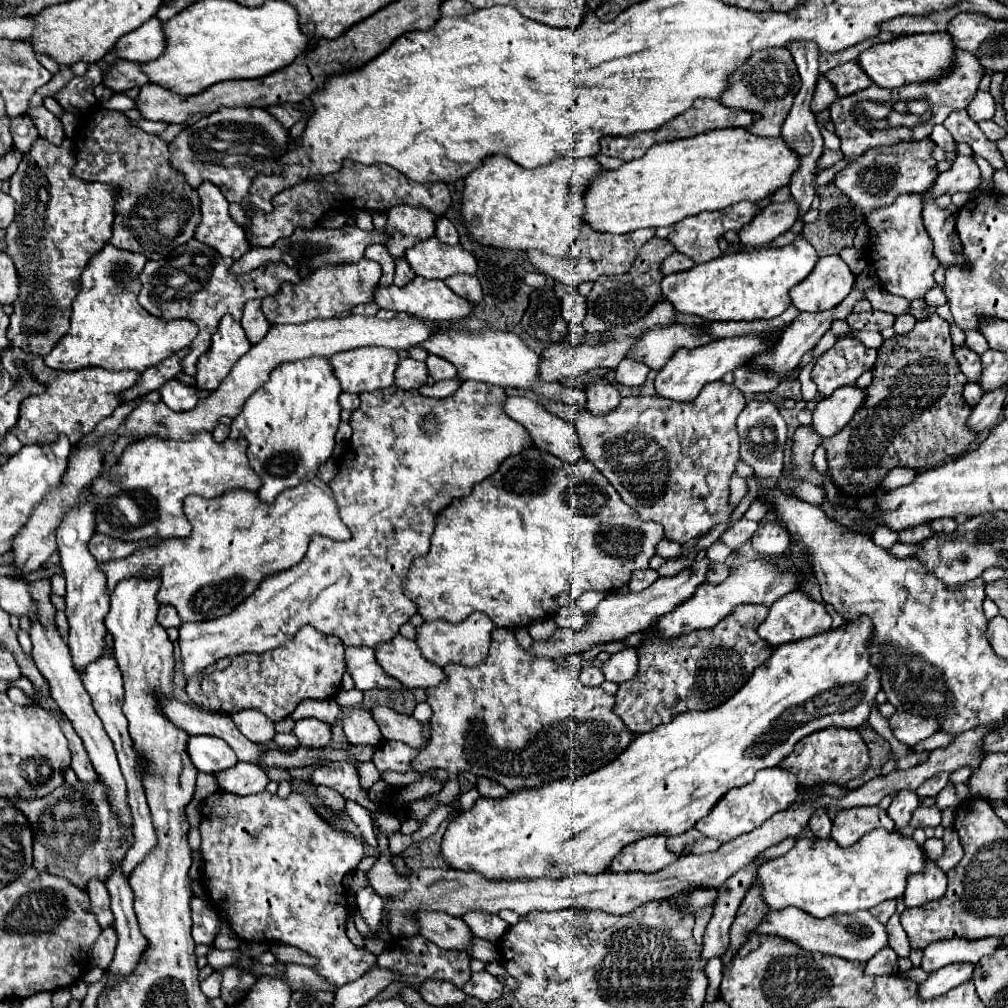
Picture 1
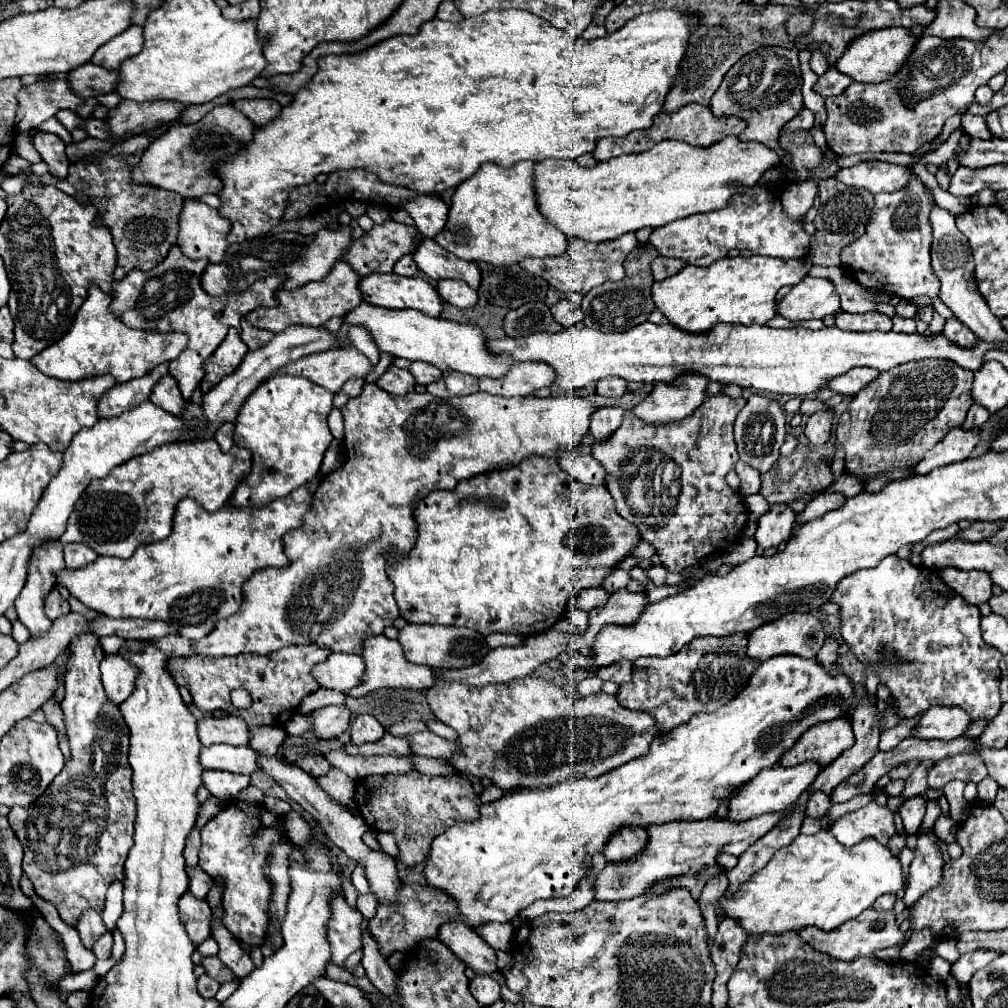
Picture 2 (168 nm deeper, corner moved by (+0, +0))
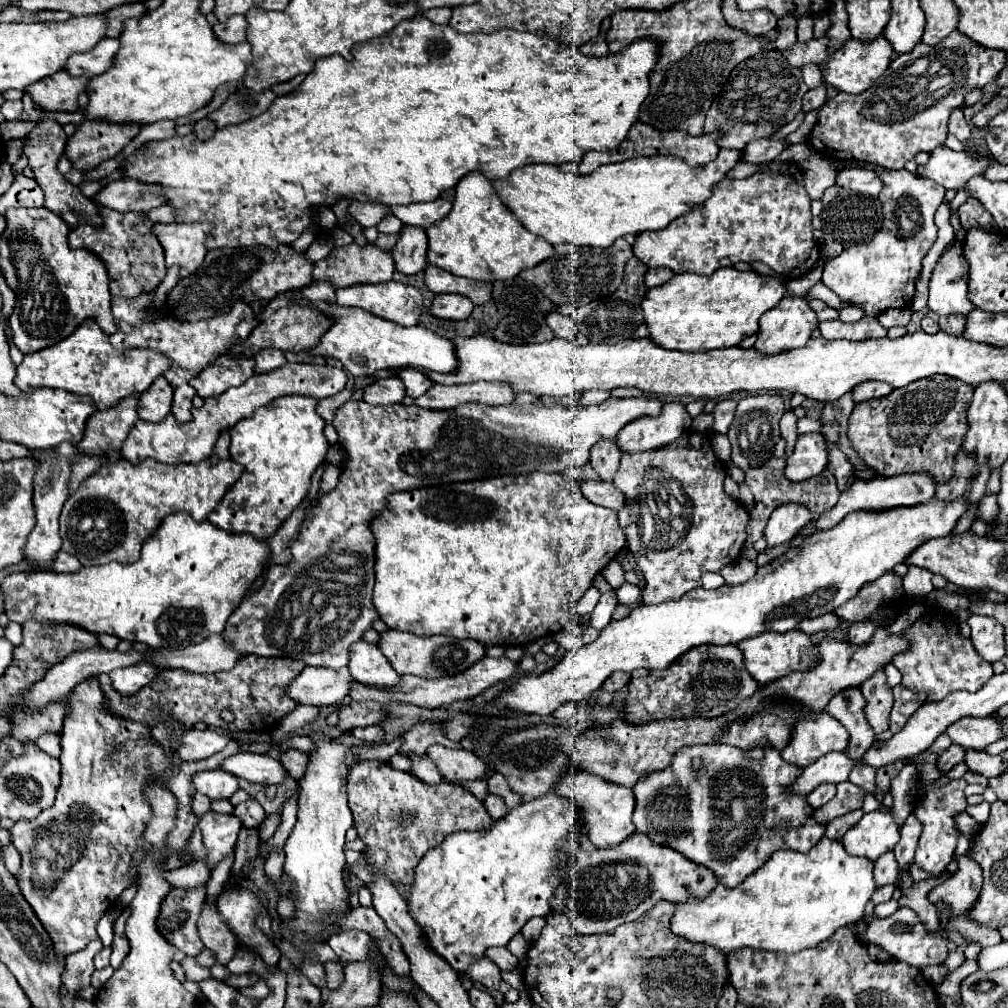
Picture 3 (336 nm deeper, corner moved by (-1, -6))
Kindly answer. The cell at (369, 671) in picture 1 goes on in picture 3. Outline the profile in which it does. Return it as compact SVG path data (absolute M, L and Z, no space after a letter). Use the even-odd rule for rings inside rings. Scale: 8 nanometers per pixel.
M306 666L294 682L286 688L286 694L296 704L306 706L336 706L348 692L350 692L352 676L346 668L332 670L332 668L314 668Z

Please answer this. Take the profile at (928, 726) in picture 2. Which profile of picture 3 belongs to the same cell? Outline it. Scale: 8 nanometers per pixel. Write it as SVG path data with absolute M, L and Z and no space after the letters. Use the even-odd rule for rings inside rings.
M962 718L960 722L952 724L946 734L960 746L970 750L982 750L992 742L1006 738L1002 734L1002 724L998 718Z

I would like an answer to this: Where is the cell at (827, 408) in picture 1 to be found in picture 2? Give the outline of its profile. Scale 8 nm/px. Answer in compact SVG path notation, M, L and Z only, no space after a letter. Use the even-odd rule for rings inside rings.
M833 408L819 410L813 416L809 416L807 426L805 426L805 434L807 434L809 442L813 442L813 444L825 444L829 440L829 436L831 436L833 418L835 418Z

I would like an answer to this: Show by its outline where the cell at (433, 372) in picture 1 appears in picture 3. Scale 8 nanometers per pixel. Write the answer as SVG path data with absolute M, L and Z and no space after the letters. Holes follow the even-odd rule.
M404 368L404 370L398 374L398 378L402 378L402 382L404 382L404 386L406 386L406 396L410 396L410 398L422 396L422 394L424 394L426 390L430 390L430 386L432 386L432 382L430 382L422 372L410 370L410 368Z

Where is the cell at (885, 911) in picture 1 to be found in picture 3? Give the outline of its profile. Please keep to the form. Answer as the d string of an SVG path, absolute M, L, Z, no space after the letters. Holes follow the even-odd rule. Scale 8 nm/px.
M890 884L890 886L880 886L878 890L874 890L874 898L872 898L872 902L874 904L880 904L880 902L888 902L890 898L892 898L892 892L894 892L894 884Z

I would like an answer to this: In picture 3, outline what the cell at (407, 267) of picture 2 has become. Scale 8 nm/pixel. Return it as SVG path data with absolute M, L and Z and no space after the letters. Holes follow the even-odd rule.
M402 226L398 242L392 250L396 270L400 270L402 274L422 272L428 266L426 250L428 240L424 230L420 226Z

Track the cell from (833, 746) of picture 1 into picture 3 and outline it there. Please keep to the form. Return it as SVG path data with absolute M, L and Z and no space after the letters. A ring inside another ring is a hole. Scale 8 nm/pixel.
M826 712L798 718L794 724L794 734L790 736L790 744L782 750L782 758L800 768L810 766L828 752L844 752L848 744L846 728Z

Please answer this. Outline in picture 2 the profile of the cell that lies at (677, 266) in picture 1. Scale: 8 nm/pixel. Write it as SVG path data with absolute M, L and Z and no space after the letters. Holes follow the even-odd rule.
M659 256L659 258L655 258L655 260L651 262L653 278L655 278L655 280L665 280L667 276L677 274L683 266L685 266L683 260L677 260L677 258L663 258L663 256Z

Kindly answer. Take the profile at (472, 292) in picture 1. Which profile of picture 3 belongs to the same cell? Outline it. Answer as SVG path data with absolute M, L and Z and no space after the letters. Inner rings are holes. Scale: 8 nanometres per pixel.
M438 294L432 300L430 314L440 320L464 320L474 310L474 304L466 296L458 294Z

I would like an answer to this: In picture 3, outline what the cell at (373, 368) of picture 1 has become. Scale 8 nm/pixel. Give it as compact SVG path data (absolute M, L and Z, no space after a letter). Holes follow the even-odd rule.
M286 364L278 370L266 372L266 374L254 374L250 380L246 380L238 388L230 388L220 396L206 398L202 408L194 408L194 420L188 424L176 424L174 416L170 414L162 422L134 422L134 430L130 430L126 442L122 444L122 460L130 464L138 464L144 458L154 458L162 464L196 464L200 460L206 460L214 444L218 440L218 434L222 430L230 430L238 420L250 416L256 408L272 402L280 396L312 396L312 398L328 398L338 394L346 386L346 372L342 368L330 368L330 366L316 366L316 364Z

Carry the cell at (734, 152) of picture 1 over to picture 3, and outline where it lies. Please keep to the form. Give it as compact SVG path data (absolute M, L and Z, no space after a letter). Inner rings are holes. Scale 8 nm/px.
M721 148L716 160L702 168L690 168L674 156L630 158L618 164L606 164L586 176L560 172L552 164L530 164L510 172L506 178L492 180L498 198L532 234L552 244L568 242L576 246L606 248L624 234L666 228L672 220L690 210L690 204L702 204L716 182L741 161L739 150Z

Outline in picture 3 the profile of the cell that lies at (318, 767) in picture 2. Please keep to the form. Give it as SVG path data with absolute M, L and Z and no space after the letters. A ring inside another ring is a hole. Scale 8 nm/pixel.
M286 750L280 754L280 762L282 766L288 770L288 774L298 780L304 770L306 770L306 764L308 764L308 754L302 752L302 750Z

